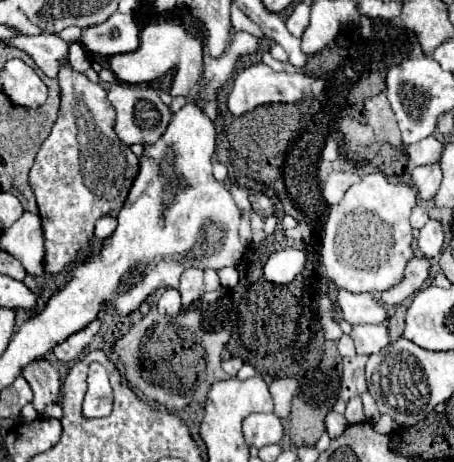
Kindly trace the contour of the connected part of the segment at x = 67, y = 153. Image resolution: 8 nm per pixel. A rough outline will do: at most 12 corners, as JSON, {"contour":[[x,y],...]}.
{"contour":[[59,68],[59,118],[29,186],[43,266],[87,250],[121,210],[139,158],[107,90]]}

